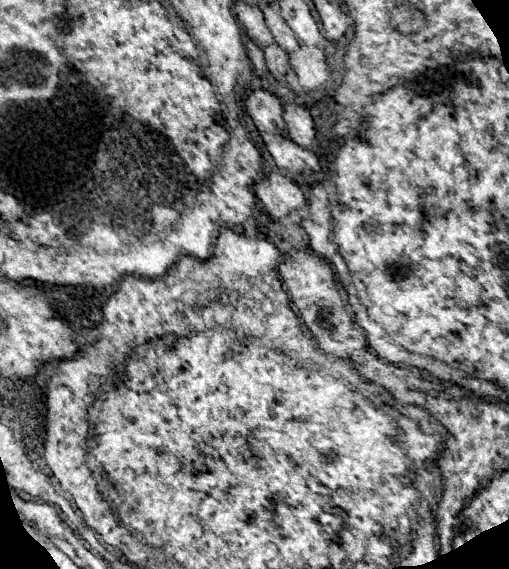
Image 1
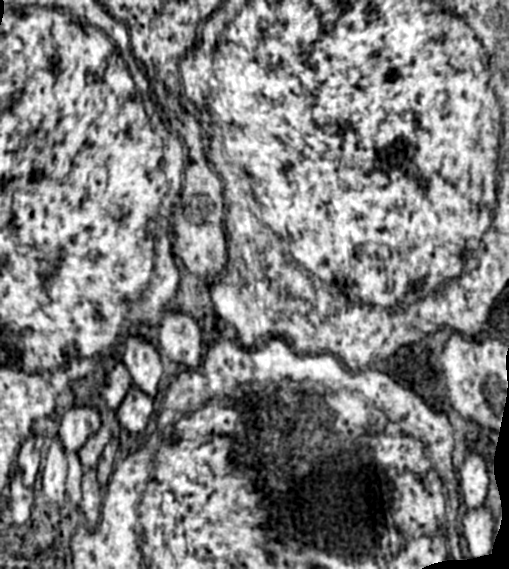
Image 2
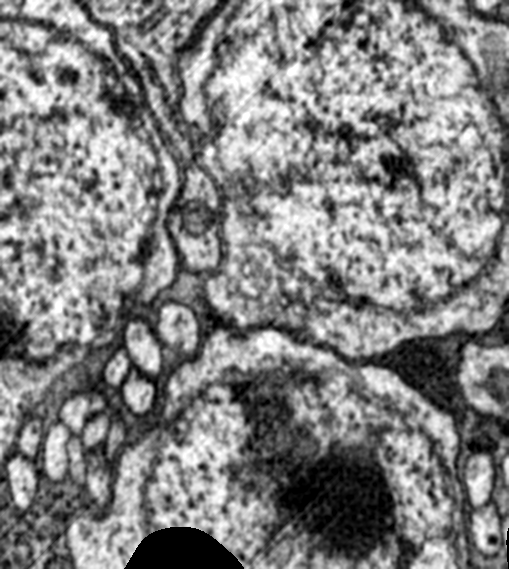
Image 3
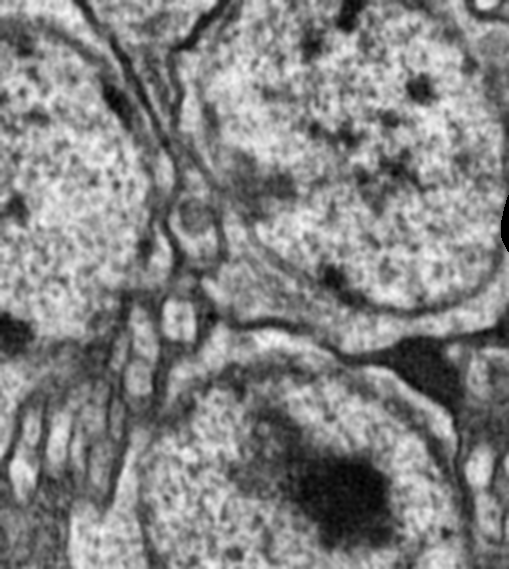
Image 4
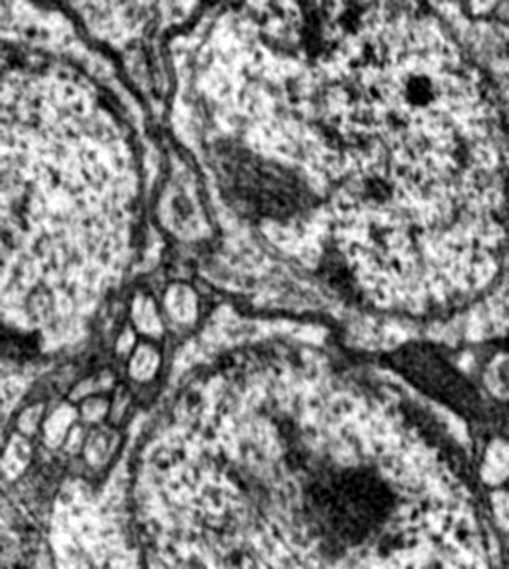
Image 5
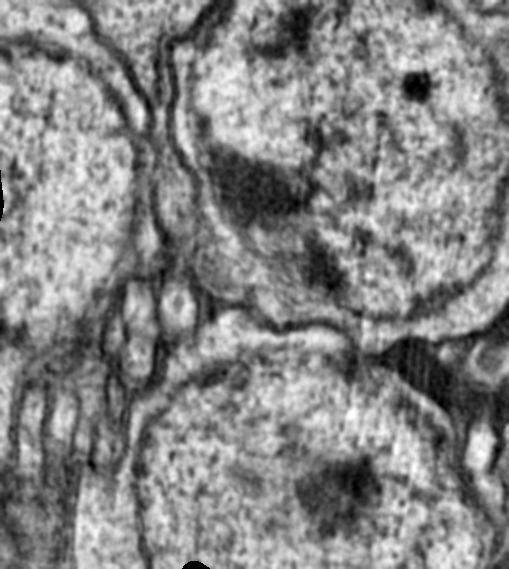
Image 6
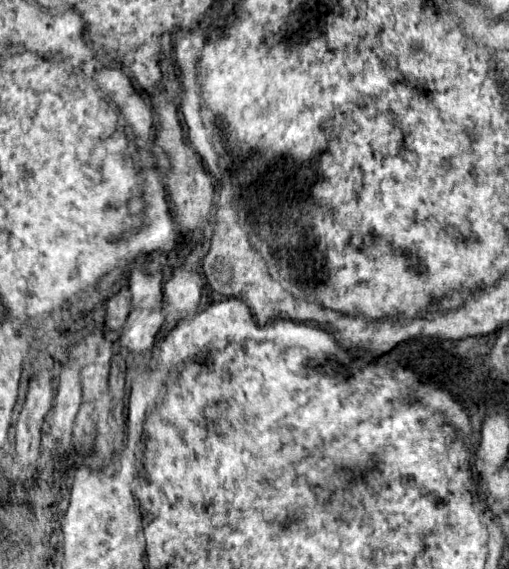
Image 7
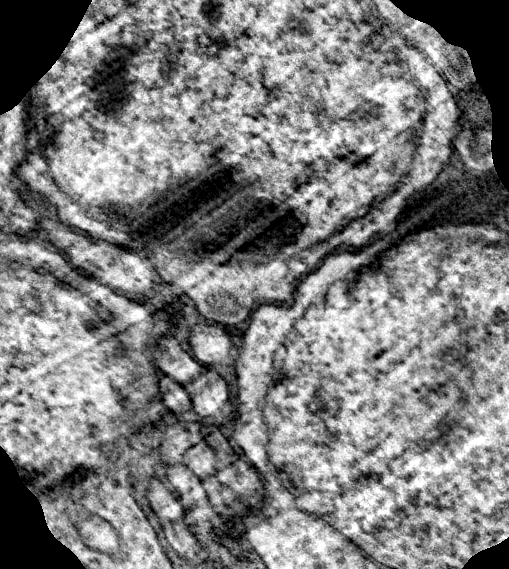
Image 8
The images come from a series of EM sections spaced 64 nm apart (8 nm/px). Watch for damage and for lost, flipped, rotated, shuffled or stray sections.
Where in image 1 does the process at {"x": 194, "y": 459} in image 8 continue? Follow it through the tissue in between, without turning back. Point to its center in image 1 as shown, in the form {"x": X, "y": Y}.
{"x": 274, "y": 56}

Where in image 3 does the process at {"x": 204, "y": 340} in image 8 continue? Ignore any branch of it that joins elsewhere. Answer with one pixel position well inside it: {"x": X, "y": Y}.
{"x": 178, "y": 328}

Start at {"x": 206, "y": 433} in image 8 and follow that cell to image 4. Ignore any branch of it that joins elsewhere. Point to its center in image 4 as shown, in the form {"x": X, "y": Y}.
{"x": 117, "y": 411}

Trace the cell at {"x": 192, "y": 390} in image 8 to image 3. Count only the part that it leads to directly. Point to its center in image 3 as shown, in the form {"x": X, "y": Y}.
{"x": 138, "y": 394}

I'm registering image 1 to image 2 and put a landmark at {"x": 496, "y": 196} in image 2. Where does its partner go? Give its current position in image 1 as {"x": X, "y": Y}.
{"x": 96, "y": 489}

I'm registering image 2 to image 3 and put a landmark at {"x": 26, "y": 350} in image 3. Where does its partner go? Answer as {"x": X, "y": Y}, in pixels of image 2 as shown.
{"x": 27, "y": 353}

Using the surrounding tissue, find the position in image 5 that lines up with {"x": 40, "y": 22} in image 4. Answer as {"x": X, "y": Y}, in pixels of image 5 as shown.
{"x": 30, "y": 37}

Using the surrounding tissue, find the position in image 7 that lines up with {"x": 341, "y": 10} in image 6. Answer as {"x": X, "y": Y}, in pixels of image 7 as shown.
{"x": 360, "y": 4}

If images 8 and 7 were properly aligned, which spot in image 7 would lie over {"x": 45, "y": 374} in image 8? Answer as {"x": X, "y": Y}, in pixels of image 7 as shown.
{"x": 33, "y": 209}

